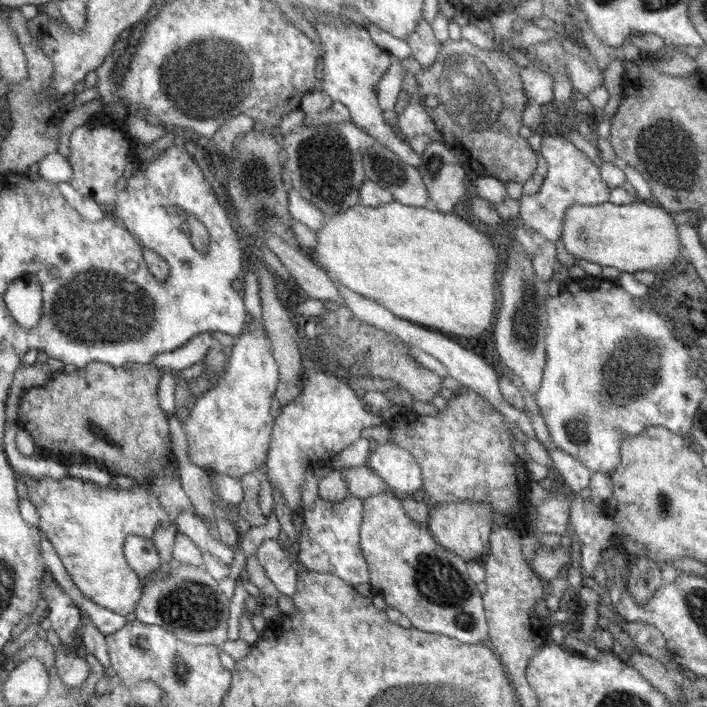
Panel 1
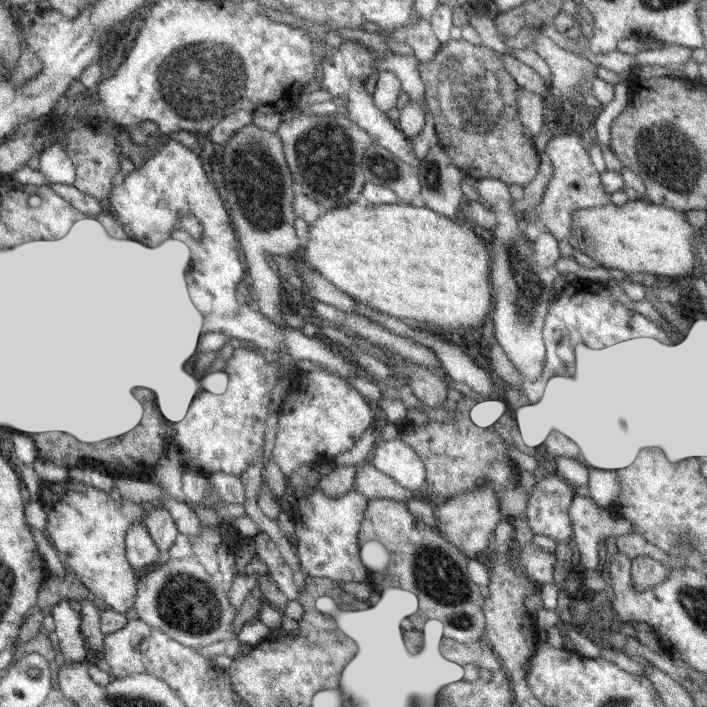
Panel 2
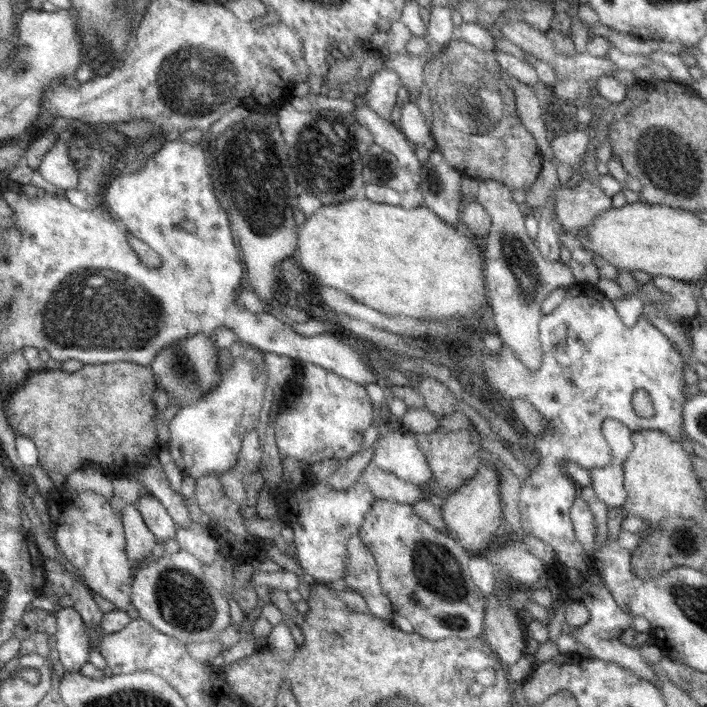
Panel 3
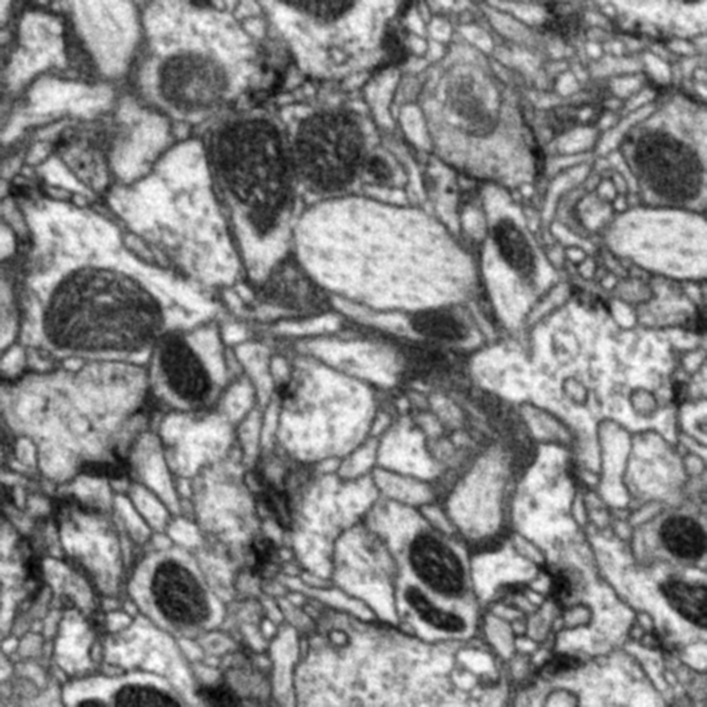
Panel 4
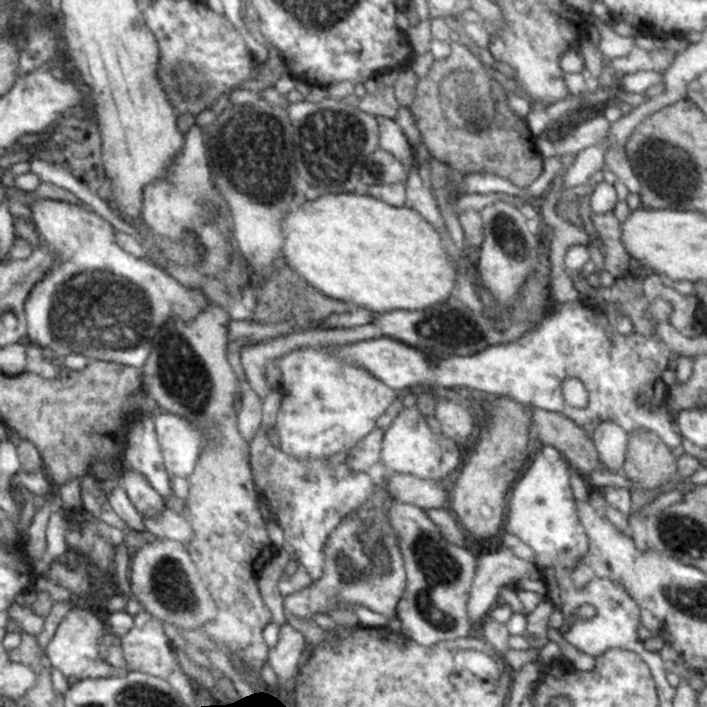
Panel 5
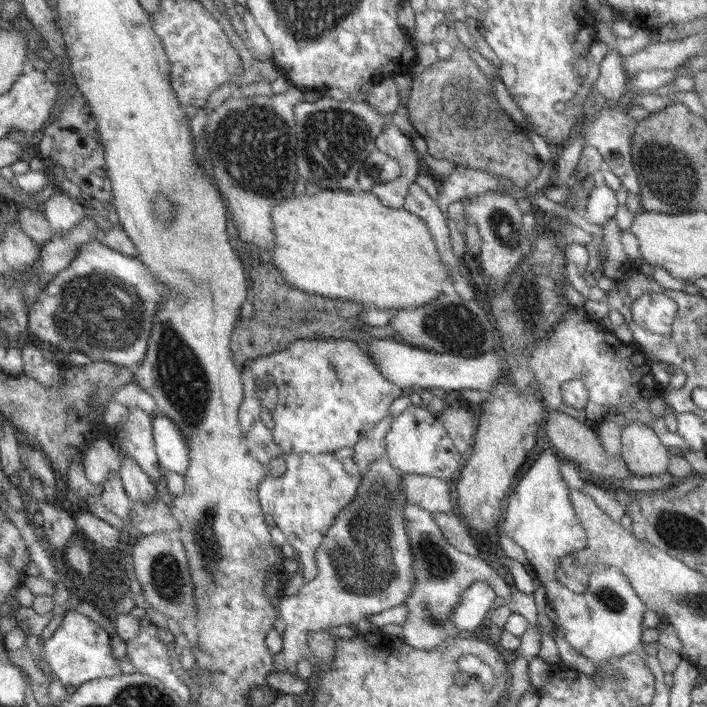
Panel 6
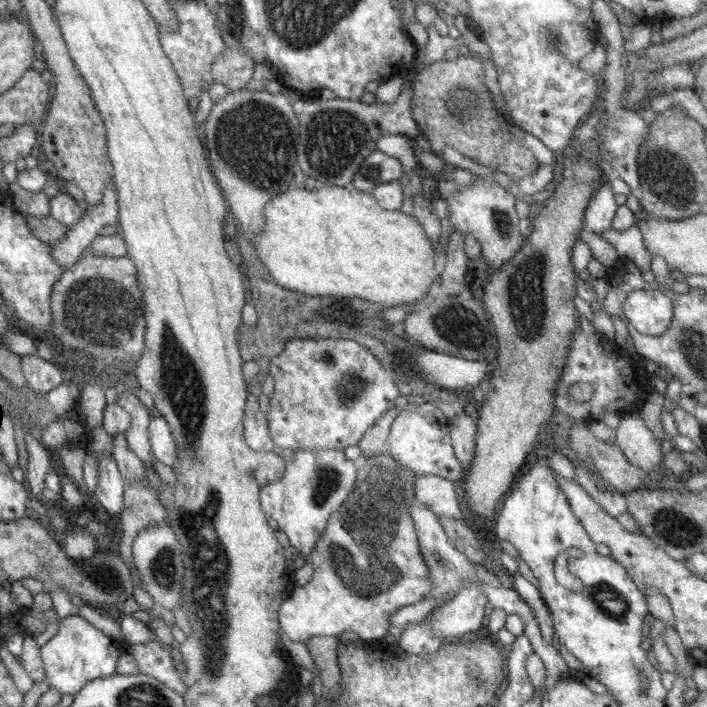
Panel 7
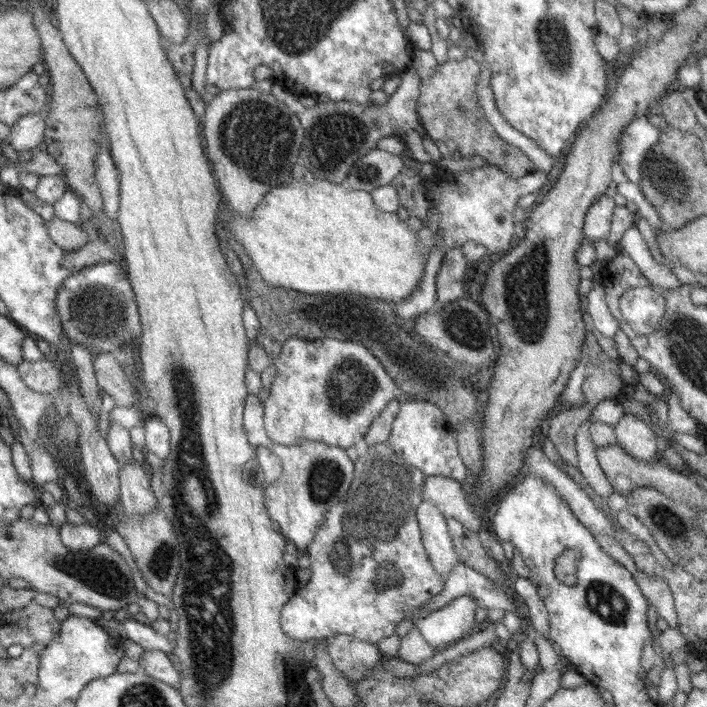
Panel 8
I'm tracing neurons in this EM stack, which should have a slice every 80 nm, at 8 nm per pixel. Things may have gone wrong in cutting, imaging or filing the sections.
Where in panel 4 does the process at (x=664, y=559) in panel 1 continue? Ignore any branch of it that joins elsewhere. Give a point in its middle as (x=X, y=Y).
(x=656, y=471)

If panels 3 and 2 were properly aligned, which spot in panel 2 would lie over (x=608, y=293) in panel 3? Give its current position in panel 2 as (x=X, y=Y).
(x=608, y=293)

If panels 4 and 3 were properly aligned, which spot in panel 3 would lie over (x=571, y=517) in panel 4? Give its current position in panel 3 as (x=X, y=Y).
(x=571, y=517)

